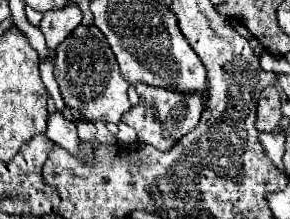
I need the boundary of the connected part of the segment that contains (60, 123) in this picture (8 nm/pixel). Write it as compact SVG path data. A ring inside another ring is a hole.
M50 113L48 115L48 129L46 135L54 141L60 143L64 149L70 149L74 153L76 145L78 145L78 133L76 133L76 125L72 121L68 121L62 113Z

